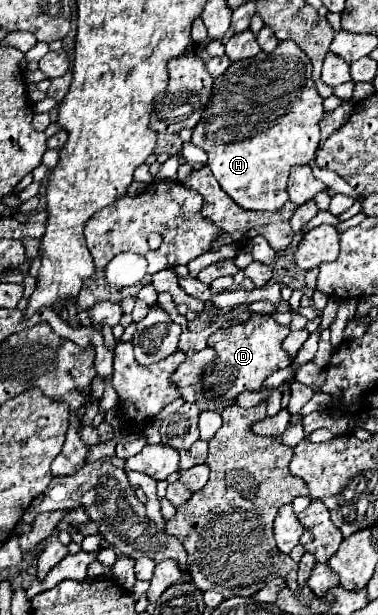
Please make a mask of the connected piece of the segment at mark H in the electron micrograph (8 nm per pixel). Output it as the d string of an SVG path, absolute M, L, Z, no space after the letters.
M281 42L273 54L259 52L255 58L233 62L233 64L229 66L229 70L213 82L213 92L211 92L209 104L205 106L205 112L201 114L201 120L199 120L199 124L195 126L195 130L193 130L193 140L191 140L191 142L193 142L195 146L203 148L203 150L209 154L207 166L211 168L215 180L219 182L219 186L221 186L241 208L247 208L247 210L279 210L279 208L287 202L287 178L289 178L291 166L309 164L309 162L315 158L315 152L317 152L317 146L319 146L319 120L321 120L321 118L323 118L323 98L317 94L315 84L313 84L313 80L311 80L311 60L305 56L305 52L301 52L301 48L297 48L297 44L293 44L293 42Z

